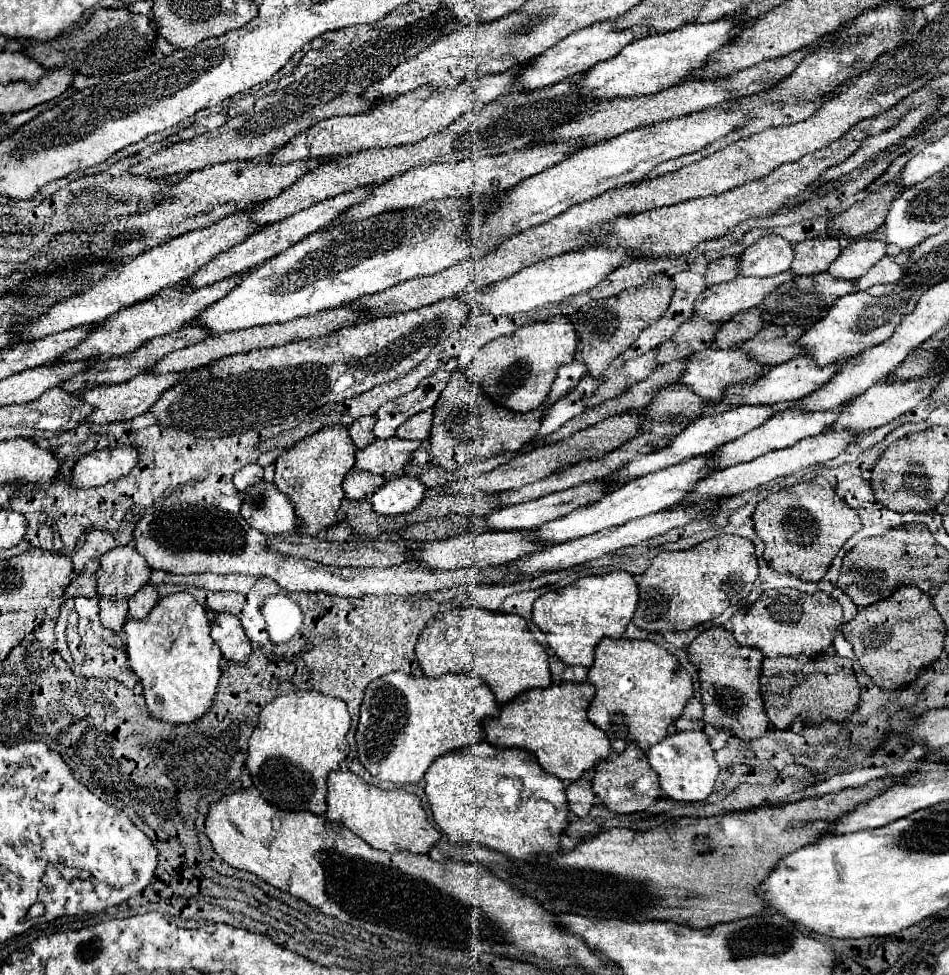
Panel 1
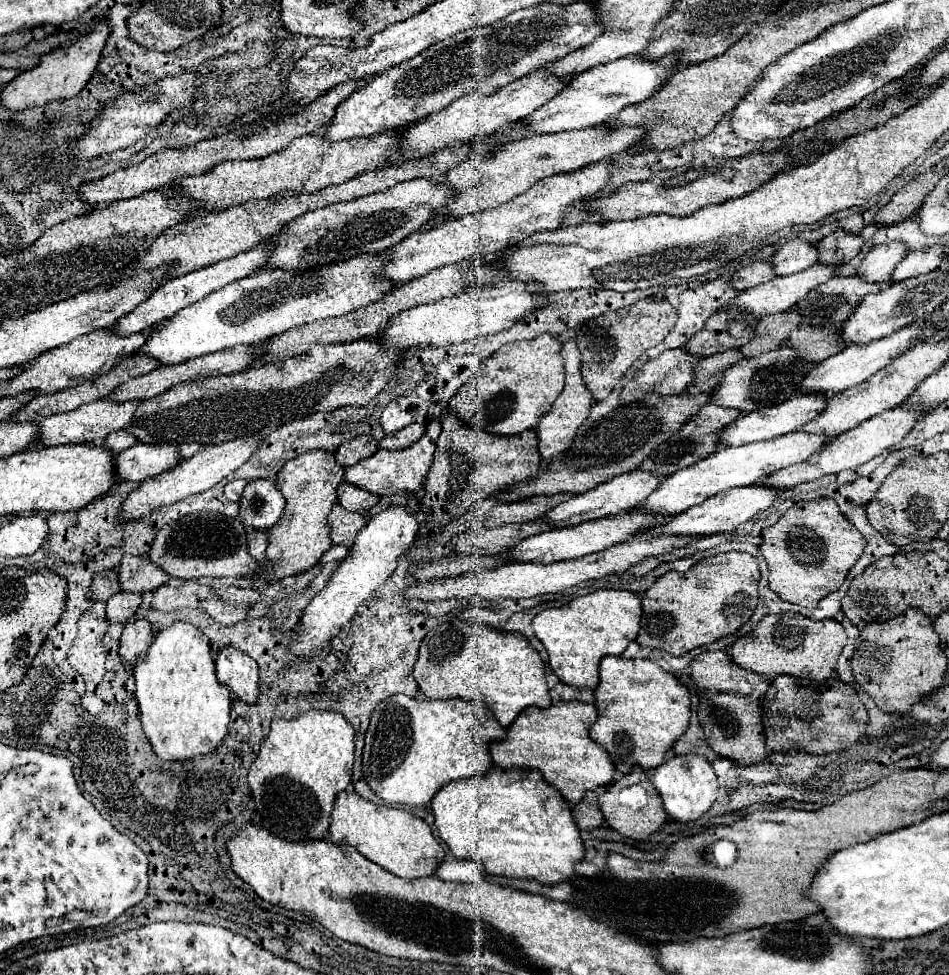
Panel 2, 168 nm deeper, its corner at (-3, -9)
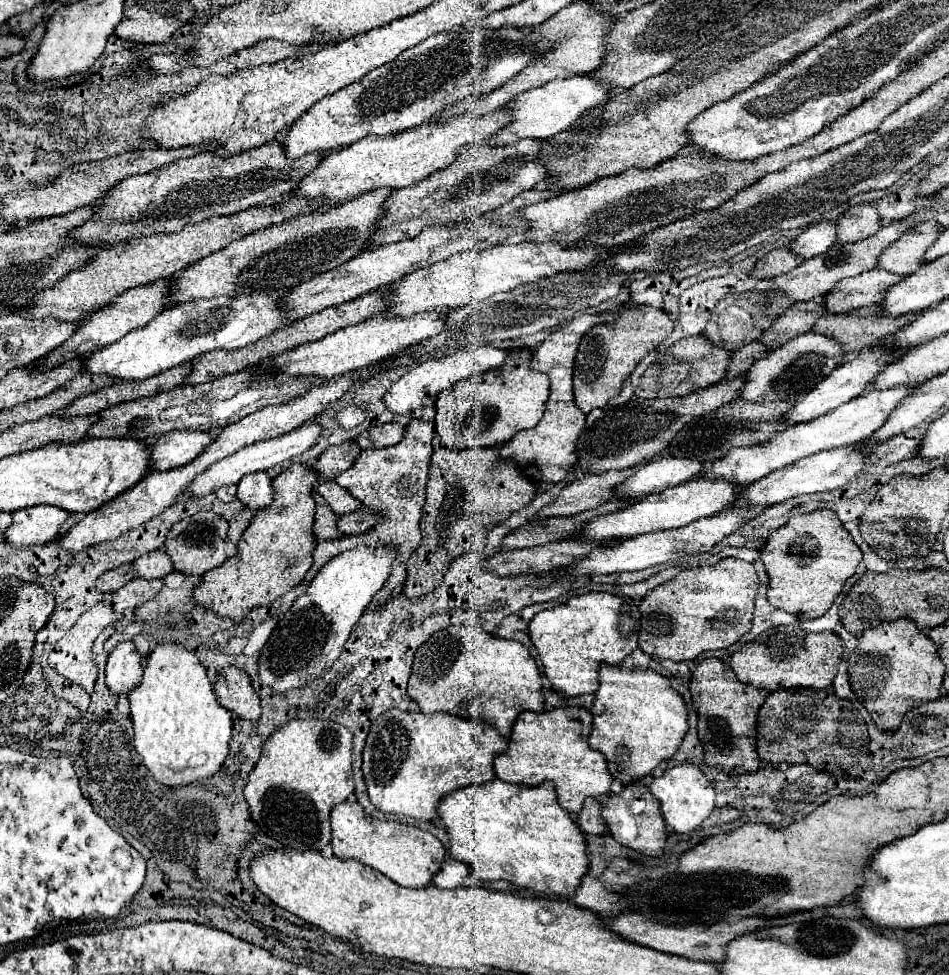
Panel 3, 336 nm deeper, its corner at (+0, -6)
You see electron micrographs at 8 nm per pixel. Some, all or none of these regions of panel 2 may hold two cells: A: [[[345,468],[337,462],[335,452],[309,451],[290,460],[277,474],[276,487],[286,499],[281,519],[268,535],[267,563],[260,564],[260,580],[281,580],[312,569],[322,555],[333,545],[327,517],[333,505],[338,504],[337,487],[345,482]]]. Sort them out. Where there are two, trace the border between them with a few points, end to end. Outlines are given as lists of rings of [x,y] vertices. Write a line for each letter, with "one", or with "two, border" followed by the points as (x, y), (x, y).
A: one

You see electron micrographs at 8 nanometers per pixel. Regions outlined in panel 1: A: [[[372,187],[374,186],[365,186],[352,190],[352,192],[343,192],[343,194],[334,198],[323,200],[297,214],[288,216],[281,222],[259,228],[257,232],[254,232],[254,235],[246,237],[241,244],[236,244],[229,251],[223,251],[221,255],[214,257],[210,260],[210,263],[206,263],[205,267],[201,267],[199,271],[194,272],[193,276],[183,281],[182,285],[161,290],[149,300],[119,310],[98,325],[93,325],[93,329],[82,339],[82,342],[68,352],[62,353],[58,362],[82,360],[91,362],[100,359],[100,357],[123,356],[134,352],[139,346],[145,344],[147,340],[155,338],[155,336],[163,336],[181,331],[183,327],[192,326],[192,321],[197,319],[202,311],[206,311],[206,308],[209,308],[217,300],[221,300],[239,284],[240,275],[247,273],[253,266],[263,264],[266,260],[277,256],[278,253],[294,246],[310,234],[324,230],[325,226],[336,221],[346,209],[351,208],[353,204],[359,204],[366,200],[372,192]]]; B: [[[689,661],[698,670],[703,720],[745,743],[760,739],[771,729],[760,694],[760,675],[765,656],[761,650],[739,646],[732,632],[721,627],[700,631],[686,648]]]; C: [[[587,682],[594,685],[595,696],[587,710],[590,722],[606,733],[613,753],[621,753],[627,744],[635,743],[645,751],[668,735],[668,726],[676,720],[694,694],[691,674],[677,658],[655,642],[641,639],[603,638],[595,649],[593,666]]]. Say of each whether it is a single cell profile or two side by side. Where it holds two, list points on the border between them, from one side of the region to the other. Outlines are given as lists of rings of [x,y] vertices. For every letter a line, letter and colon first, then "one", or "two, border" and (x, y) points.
A: two, border (239, 275), (230, 275), (198, 289), (189, 289), (181, 286)
B: one
C: one

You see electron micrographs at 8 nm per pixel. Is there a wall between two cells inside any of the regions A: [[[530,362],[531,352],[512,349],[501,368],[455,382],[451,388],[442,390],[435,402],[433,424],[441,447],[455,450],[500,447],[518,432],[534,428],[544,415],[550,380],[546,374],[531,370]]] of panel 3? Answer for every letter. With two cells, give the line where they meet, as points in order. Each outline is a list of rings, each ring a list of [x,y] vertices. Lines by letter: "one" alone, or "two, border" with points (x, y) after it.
A: one

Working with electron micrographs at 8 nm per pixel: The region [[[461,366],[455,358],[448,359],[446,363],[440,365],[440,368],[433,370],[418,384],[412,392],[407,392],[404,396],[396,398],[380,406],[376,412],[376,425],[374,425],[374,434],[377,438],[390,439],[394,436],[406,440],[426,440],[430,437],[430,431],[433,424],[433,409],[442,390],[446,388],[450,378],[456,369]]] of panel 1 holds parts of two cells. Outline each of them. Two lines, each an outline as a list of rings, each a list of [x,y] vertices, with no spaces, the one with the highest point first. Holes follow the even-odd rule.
[[[455,358],[448,359],[440,368],[427,375],[412,392],[380,406],[375,415],[375,436],[381,439],[393,438],[398,427],[406,420],[418,413],[432,412],[442,390],[460,367]]]
[[[422,412],[406,420],[406,423],[398,427],[395,436],[406,440],[426,440],[430,437],[433,424],[433,413]]]

